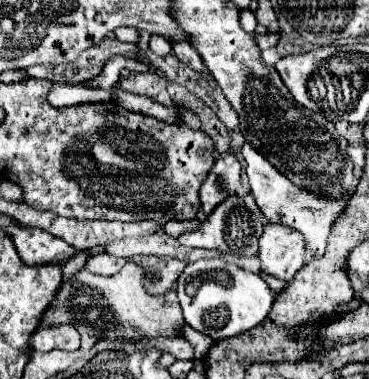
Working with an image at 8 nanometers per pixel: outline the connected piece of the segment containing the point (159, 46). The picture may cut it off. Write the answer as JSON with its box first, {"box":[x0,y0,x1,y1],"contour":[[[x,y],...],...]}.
{"box":[149,34,172,57],"contour":[[[151,34],[149,47],[155,54],[162,57],[167,55],[172,49],[171,43],[157,34]]]}

